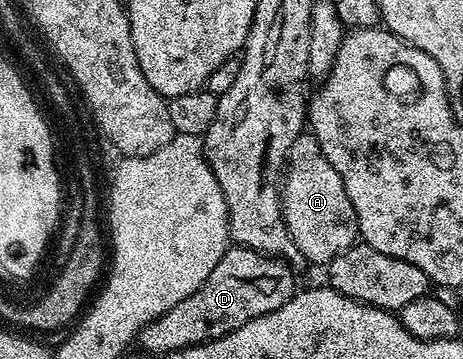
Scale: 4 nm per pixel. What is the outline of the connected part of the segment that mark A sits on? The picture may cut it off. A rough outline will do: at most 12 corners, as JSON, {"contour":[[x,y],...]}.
{"contour":[[311,133],[288,154],[280,207],[305,263],[357,245],[342,176]]}

